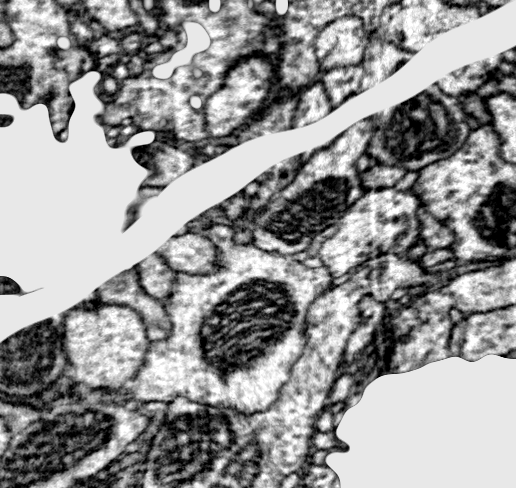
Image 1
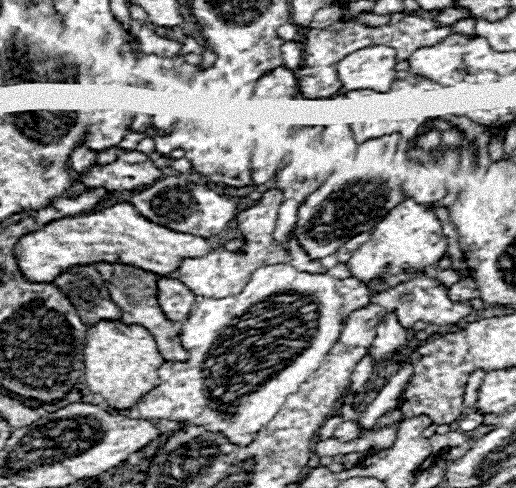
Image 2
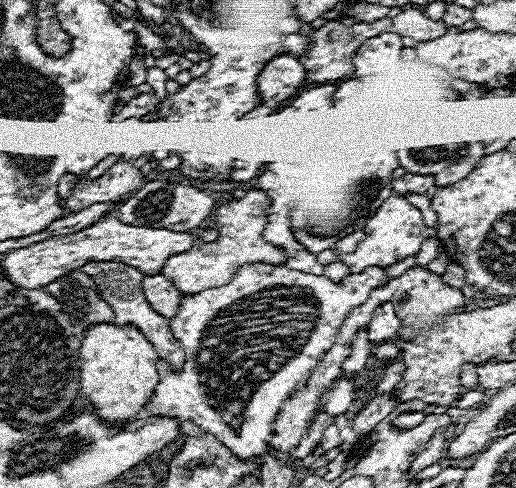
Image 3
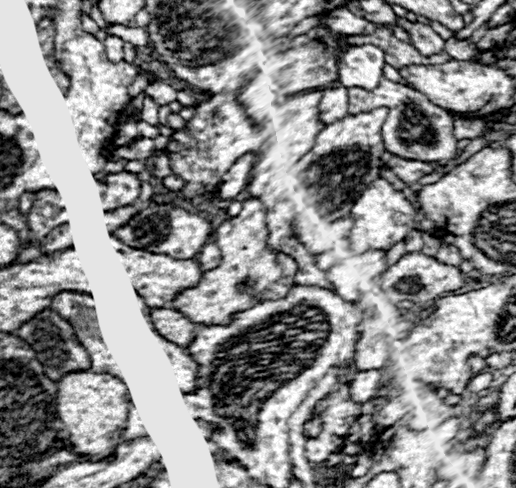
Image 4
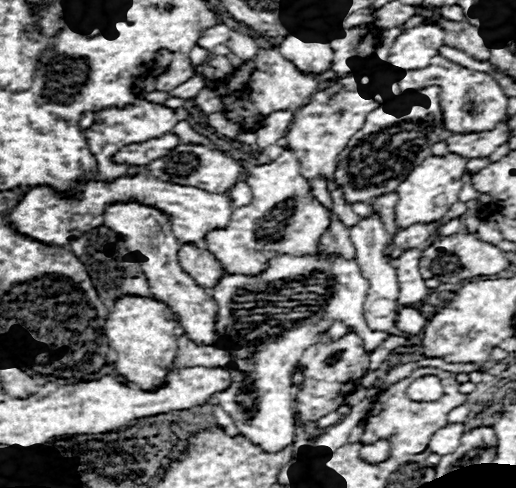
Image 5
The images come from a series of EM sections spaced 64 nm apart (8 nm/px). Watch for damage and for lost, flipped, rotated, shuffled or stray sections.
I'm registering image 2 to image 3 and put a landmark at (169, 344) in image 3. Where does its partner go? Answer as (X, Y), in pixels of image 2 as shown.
(179, 352)

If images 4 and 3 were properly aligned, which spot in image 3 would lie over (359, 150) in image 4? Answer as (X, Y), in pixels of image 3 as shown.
(377, 172)

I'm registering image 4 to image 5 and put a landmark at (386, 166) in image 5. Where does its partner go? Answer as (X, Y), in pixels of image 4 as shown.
(337, 189)

